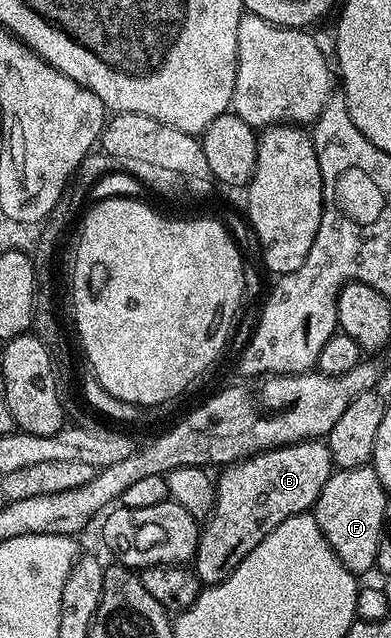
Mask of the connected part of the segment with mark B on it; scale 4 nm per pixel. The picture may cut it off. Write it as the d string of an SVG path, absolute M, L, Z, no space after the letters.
M325 440L298 441L295 445L281 445L266 449L240 461L227 465L217 474L214 487L214 506L205 518L198 534L198 546L192 558L194 573L203 586L218 585L284 519L294 513L313 510L324 483L336 466Z

